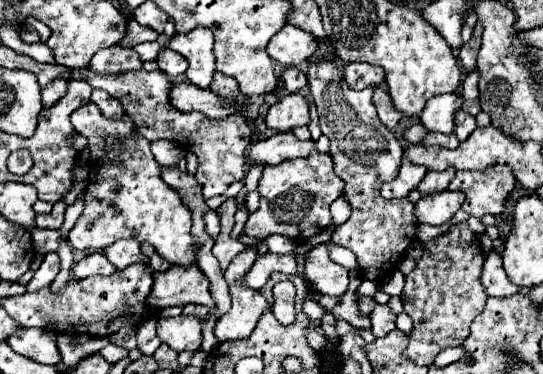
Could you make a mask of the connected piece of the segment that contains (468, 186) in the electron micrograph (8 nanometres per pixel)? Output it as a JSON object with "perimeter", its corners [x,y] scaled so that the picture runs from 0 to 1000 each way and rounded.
{"perimeter":[[[904,441],[893,457],[842,457],[827,489],[831,511],[853,511],[856,543],[849,559],[867,580],[930,570],[930,537],[948,505],[952,484],[934,441]]]}

